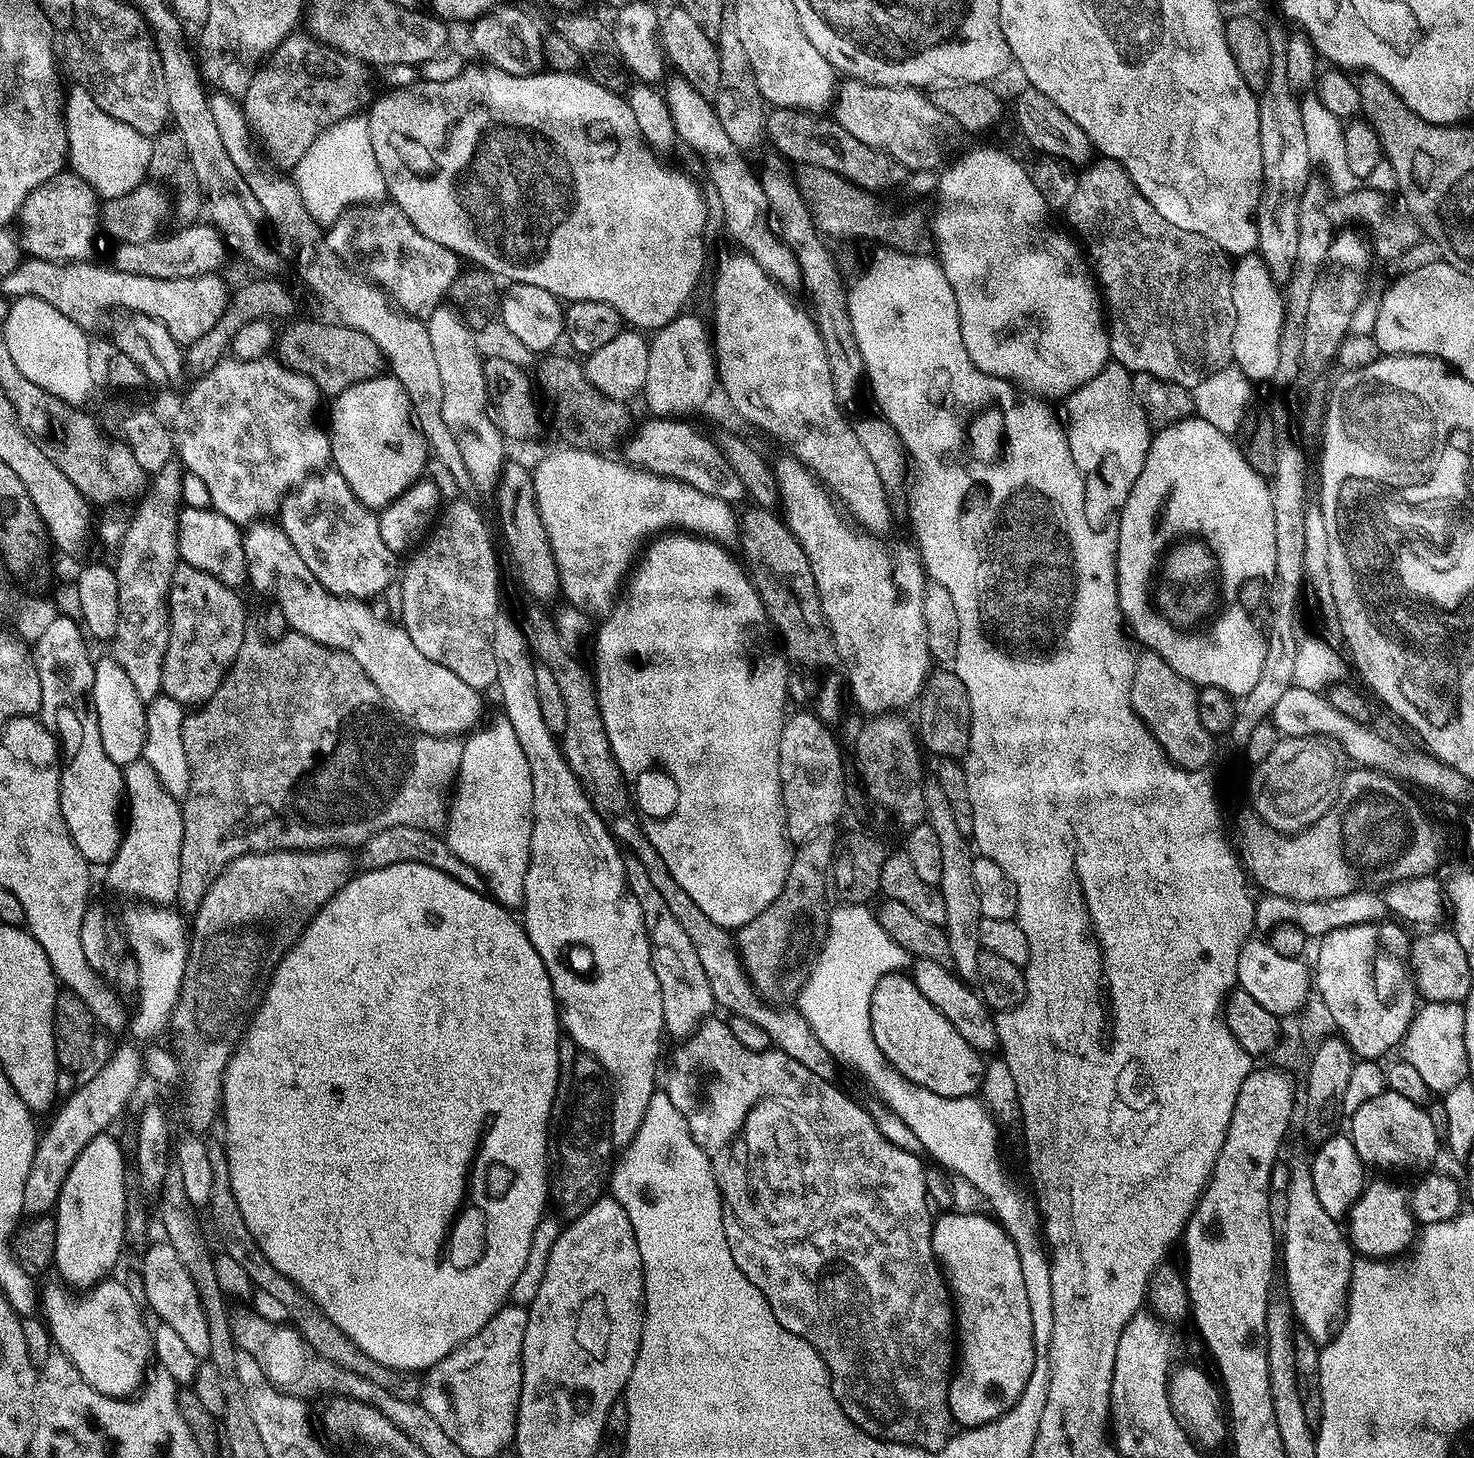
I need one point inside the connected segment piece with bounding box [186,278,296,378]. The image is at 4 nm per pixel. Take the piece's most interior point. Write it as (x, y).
(265, 298)

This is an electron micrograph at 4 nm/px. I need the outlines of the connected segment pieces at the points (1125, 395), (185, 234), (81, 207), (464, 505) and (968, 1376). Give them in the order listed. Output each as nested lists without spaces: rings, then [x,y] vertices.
[[[1110,362],[1090,382],[1086,382],[1078,390],[1074,390],[1063,401],[1068,411],[1066,431],[1070,454],[1084,475],[1084,508],[1089,514],[1096,512],[1100,516],[1115,517],[1124,507],[1126,498],[1130,498],[1130,490],[1134,490],[1134,482],[1138,482],[1138,474],[1142,474],[1142,466],[1146,466],[1146,454],[1152,445],[1153,429],[1144,414],[1144,407],[1132,389],[1133,373],[1118,363]]]
[[[197,222],[186,228],[176,228],[169,236],[161,235],[146,242],[117,243],[112,252],[111,267],[126,274],[142,274],[142,278],[194,278],[219,273],[226,245],[219,230],[209,224]]]
[[[65,170],[42,182],[22,202],[18,213],[21,249],[34,260],[84,262],[98,236],[100,211],[96,191],[77,172]]]
[[[457,498],[439,513],[430,535],[407,557],[408,565],[402,568],[400,580],[400,616],[410,642],[418,654],[426,654],[430,662],[446,666],[458,674],[466,686],[477,690],[492,688],[496,683],[498,665],[494,662],[494,622],[501,615],[500,568],[496,565],[496,548],[488,533],[484,516],[465,498]]]
[[[948,1210],[935,1217],[932,1226],[932,1249],[944,1273],[949,1293],[954,1301],[954,1327],[958,1337],[958,1367],[948,1384],[948,1405],[953,1421],[961,1429],[967,1430],[997,1420],[1016,1405],[1022,1390],[1026,1390],[1026,1382],[1030,1382],[1030,1374],[1034,1374],[1036,1347],[1034,1346],[1034,1326],[1030,1326],[1030,1302],[1026,1299],[1026,1285],[1022,1278],[1022,1265],[1018,1262],[1018,1250],[1014,1250],[1014,1242],[1006,1234],[1004,1227],[996,1223],[991,1215],[979,1216],[976,1212],[956,1211]]]

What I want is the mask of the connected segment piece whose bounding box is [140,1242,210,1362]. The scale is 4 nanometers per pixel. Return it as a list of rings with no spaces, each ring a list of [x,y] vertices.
[[[165,1242],[150,1245],[144,1252],[144,1261],[140,1264],[140,1276],[144,1279],[143,1303],[152,1307],[153,1314],[158,1318],[156,1320],[170,1326],[200,1362],[207,1361],[210,1341],[206,1314],[203,1313],[194,1283],[173,1247]]]

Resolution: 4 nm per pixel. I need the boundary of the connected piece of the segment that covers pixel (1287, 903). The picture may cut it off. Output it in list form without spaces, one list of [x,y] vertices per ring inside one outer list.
[[[1365,890],[1363,892],[1351,892],[1342,894],[1342,898],[1330,898],[1322,902],[1297,902],[1290,898],[1281,896],[1261,895],[1255,901],[1256,923],[1255,927],[1262,930],[1261,933],[1271,932],[1274,926],[1282,922],[1296,924],[1309,938],[1319,938],[1330,934],[1334,930],[1342,930],[1346,926],[1362,926],[1363,924],[1379,925],[1380,920],[1389,919],[1390,913],[1383,895],[1376,890]]]

